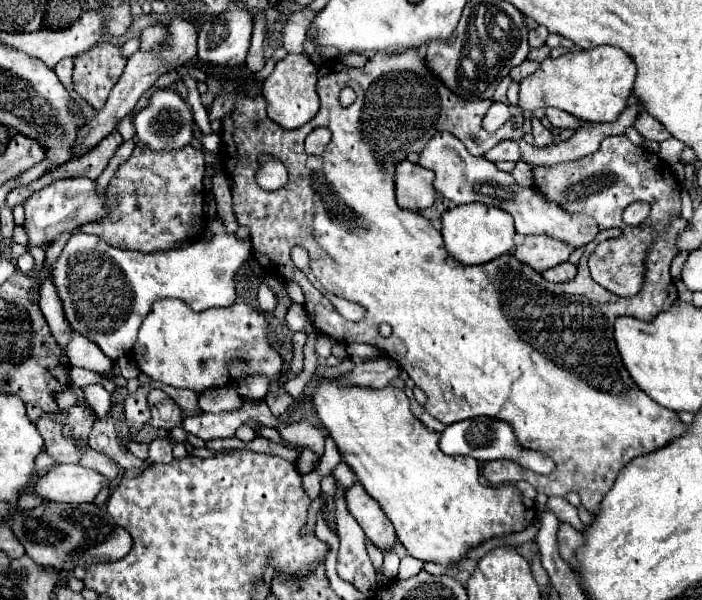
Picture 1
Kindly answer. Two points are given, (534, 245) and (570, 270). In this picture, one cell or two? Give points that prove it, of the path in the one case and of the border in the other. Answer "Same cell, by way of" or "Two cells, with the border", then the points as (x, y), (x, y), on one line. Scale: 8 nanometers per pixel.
Two cells, with the border (541, 273), (544, 270), (547, 270), (548, 268), (556, 267), (558, 266), (558, 264), (562, 264), (562, 262), (568, 261)

